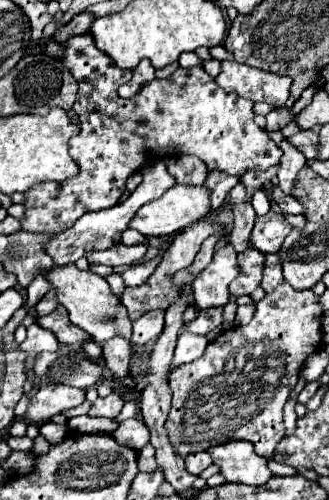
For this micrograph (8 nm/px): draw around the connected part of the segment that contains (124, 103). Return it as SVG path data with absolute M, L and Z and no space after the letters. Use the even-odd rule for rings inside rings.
M91 34L73 36L63 44L63 66L69 68L69 72L79 82L77 100L73 106L73 112L79 116L81 132L69 140L69 154L79 166L79 174L73 178L67 178L65 182L39 182L31 186L25 194L25 216L19 220L21 228L27 232L49 232L59 234L71 226L71 222L77 222L87 212L97 212L111 208L119 202L121 194L125 192L125 180L147 166L153 160L165 160L165 156L181 156L191 154L199 156L209 170L223 170L231 176L241 176L247 170L267 170L281 160L281 148L269 138L265 130L261 130L253 122L253 102L247 98L237 96L235 92L225 92L215 84L215 80L203 70L203 68L177 68L169 78L155 80L144 86L134 97L134 100L125 100L117 94L117 88L125 82L129 82L133 76L132 70L121 70L115 66L115 62L103 54L97 46Z

